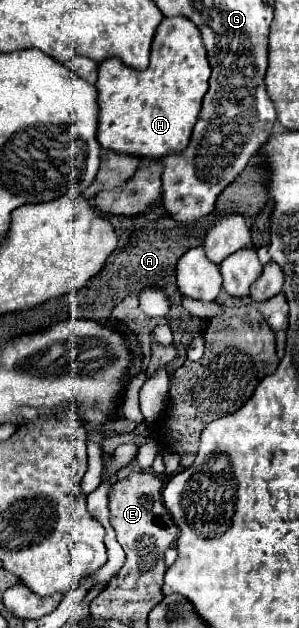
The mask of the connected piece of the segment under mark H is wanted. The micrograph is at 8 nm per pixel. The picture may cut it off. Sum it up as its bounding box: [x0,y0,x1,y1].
[97,16,211,160]

